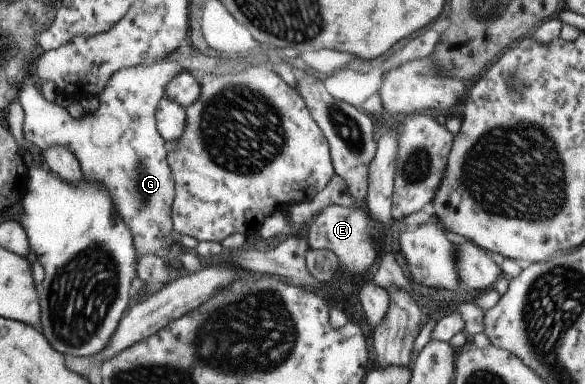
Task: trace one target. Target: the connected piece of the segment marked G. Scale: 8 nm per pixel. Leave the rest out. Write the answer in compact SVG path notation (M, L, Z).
M172 61L143 64L136 68L121 70L111 77L104 92L98 97L99 107L95 113L84 115L79 119L70 117L66 109L55 102L48 103L36 91L30 77L26 77L18 91L18 103L23 112L21 124L22 134L26 142L35 145L37 151L42 152L54 145L66 147L78 161L84 180L94 180L107 187L115 210L122 213L123 220L131 230L137 261L144 254L157 254L164 257L172 243L175 234L171 225L171 206L174 200L172 175L167 165L167 155L163 147L162 137L155 129L155 112L158 101L165 93L165 86L186 71Z

